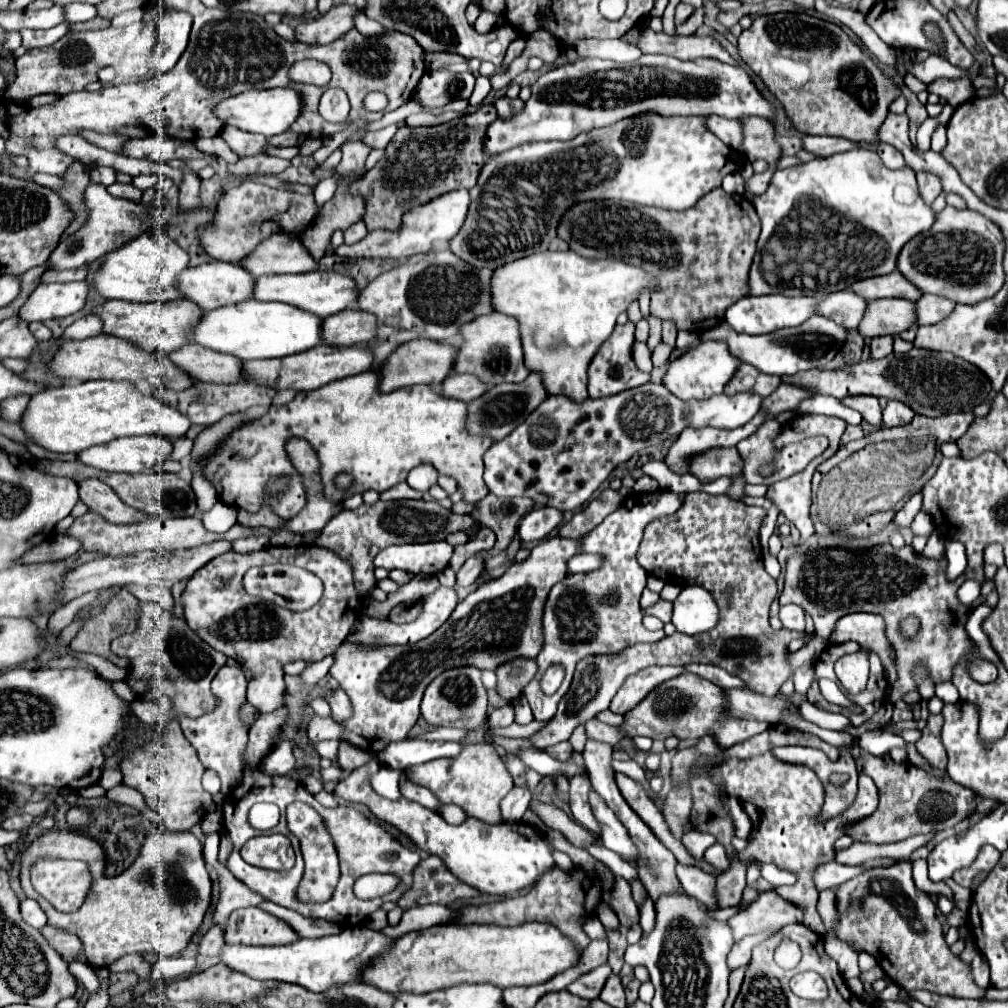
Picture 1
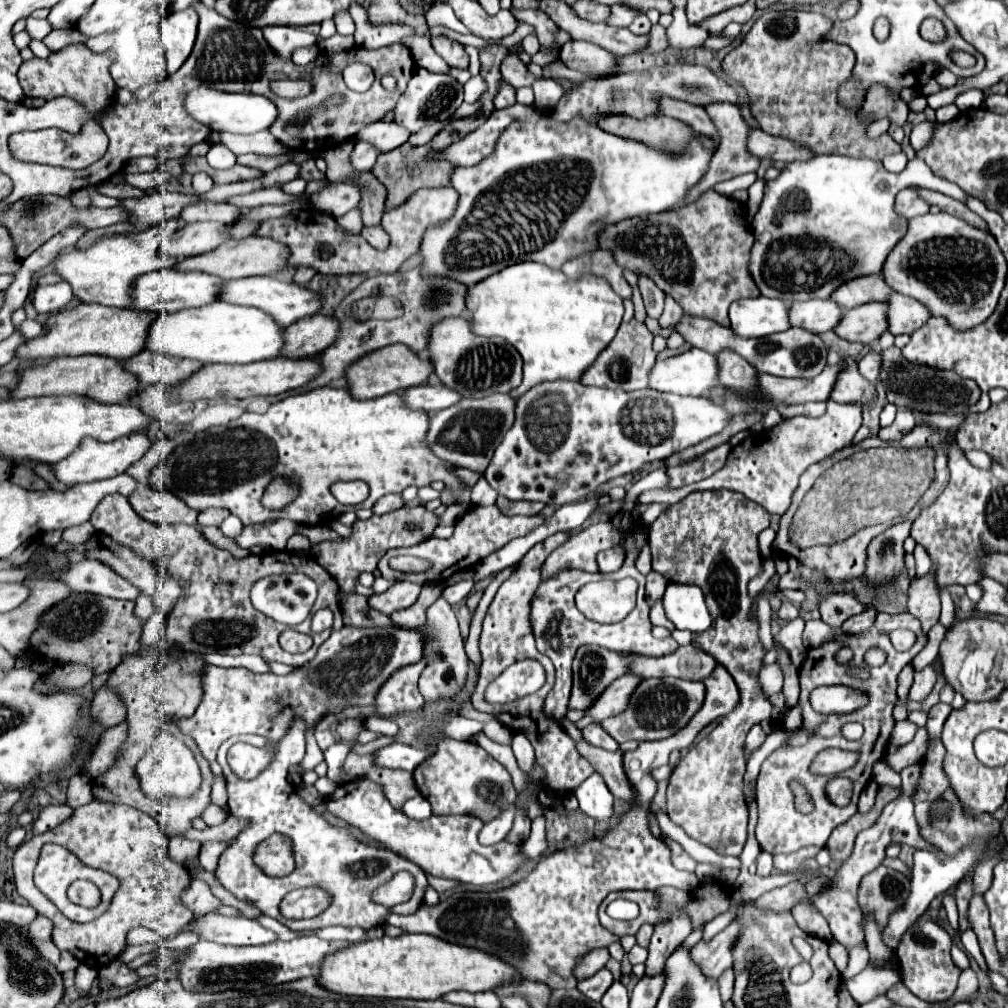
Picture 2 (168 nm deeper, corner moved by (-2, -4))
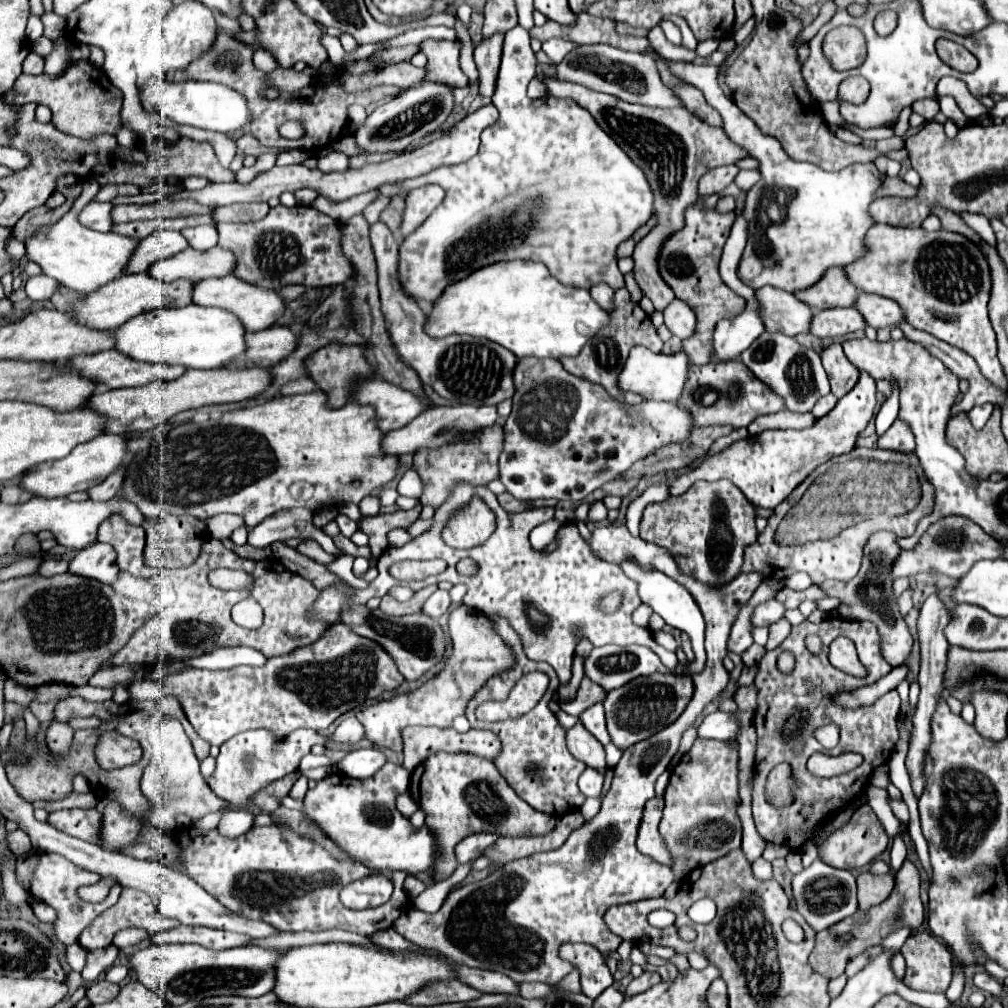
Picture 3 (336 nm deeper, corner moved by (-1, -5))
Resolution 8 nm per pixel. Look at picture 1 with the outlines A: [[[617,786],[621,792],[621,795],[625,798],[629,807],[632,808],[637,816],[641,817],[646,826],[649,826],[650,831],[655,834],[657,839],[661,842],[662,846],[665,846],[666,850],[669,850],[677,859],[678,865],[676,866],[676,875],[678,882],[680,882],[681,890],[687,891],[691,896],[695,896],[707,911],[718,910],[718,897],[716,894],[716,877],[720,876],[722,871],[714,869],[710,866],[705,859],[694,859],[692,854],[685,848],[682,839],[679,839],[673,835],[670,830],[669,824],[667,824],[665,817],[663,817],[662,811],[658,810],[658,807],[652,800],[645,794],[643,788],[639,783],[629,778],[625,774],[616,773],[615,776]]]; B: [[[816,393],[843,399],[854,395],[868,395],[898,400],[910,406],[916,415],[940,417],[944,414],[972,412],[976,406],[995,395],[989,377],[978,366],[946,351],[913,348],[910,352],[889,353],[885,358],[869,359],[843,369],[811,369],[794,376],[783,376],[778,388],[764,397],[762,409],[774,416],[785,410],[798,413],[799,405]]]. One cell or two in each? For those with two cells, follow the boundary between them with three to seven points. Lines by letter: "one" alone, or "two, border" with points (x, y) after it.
A: two, border (678, 864), (700, 867), (715, 877)
B: two, border (782, 381), (807, 386), (816, 392)

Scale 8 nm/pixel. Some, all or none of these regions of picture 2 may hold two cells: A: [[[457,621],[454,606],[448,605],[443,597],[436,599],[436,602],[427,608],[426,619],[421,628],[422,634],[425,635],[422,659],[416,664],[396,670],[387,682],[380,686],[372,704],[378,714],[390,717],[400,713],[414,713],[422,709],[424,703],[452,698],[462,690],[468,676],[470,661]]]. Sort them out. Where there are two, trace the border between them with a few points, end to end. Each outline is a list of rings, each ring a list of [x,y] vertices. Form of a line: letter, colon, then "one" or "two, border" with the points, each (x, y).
A: two, border (421, 659), (425, 664), (418, 678), (417, 686), (425, 702)

